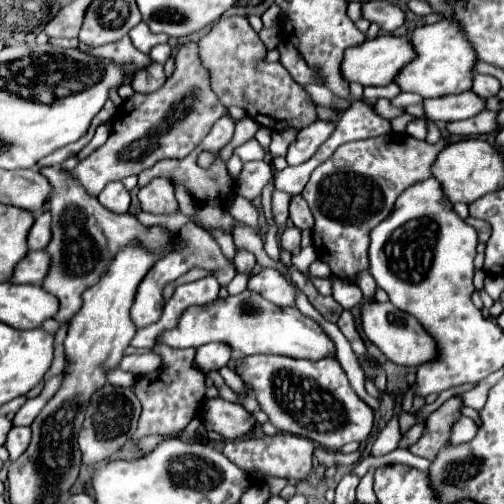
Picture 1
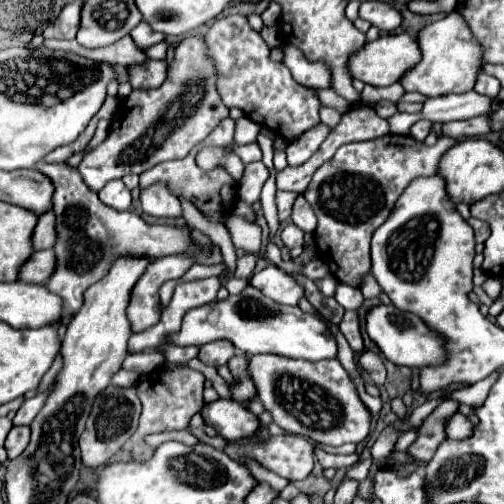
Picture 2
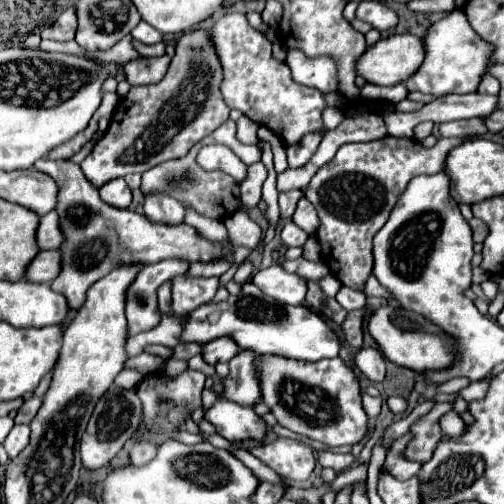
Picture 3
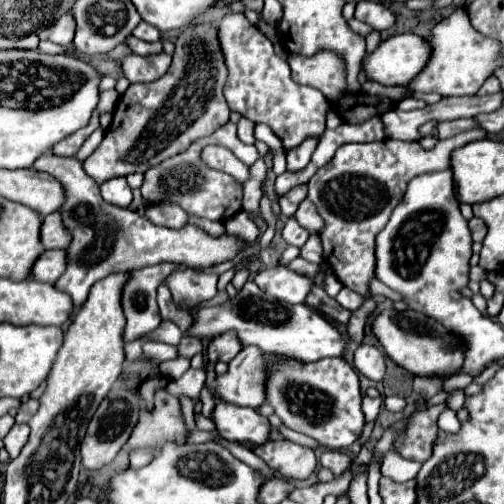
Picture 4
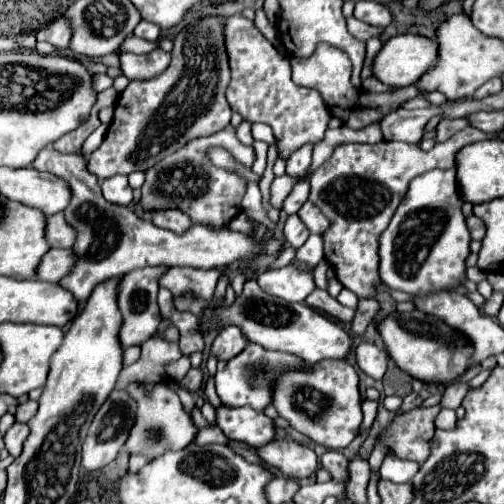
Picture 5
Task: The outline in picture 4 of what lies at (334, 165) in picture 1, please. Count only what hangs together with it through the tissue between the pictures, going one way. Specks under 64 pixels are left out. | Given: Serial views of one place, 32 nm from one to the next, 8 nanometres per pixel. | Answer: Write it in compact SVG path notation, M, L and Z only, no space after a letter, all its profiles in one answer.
M484 130L460 132L448 140L438 140L432 150L424 150L418 142L402 142L390 138L370 144L348 144L338 148L334 158L312 176L312 182L308 182L308 200L326 220L326 228L320 232L324 244L324 262L346 288L358 292L364 298L370 298L370 280L376 276L374 240L378 232L388 224L392 210L406 192L408 182L414 176L426 172L448 170L452 152L456 148L486 136L488 134Z

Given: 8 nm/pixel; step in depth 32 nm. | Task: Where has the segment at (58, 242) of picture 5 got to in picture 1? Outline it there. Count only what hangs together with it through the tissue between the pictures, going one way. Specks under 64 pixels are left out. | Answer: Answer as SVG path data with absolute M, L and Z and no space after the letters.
M44 212L36 218L30 234L28 234L28 248L30 250L44 250L48 246L48 240L52 240L50 230L50 212Z

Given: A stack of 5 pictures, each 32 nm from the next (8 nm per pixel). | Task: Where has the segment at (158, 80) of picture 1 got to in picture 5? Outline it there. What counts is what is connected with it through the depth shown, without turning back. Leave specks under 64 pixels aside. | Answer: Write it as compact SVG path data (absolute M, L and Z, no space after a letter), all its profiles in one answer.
M162 48L152 50L146 56L136 56L136 54L122 54L120 56L120 66L122 66L122 74L128 80L146 80L146 78L154 78L160 72L164 72L164 68L170 62L170 54L164 52Z

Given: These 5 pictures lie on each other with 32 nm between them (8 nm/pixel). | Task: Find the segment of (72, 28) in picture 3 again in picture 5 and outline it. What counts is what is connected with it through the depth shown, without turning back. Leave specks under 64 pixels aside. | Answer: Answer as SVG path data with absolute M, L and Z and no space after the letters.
M60 18L54 24L46 26L46 30L42 28L40 32L36 32L36 40L50 42L58 50L64 50L68 46L68 42L70 42L70 26L68 26L68 22L64 18Z

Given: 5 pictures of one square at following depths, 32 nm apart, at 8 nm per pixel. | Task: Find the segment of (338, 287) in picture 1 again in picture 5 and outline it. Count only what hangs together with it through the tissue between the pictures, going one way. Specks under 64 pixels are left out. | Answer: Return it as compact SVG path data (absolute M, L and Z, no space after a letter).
M343 288L340 294L337 296L337 300L344 306L350 308L357 308L359 298L352 291Z

